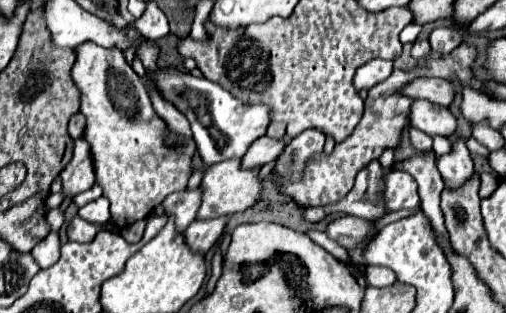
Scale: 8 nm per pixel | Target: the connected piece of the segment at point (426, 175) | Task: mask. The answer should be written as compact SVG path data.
M421 152L419 156L405 160L403 164L397 164L393 168L405 170L415 178L415 182L419 184L419 198L421 198L421 208L423 208L425 216L431 220L431 224L437 232L447 236L447 230L443 224L443 214L439 208L439 196L443 190L443 182L441 182L441 174L435 166L435 154Z

